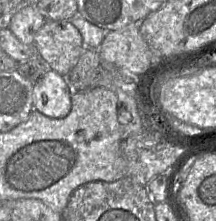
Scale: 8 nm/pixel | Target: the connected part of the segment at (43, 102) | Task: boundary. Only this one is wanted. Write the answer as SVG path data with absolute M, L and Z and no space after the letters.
M53 70L33 84L34 110L50 118L62 119L69 114L71 96L72 88L67 78Z

